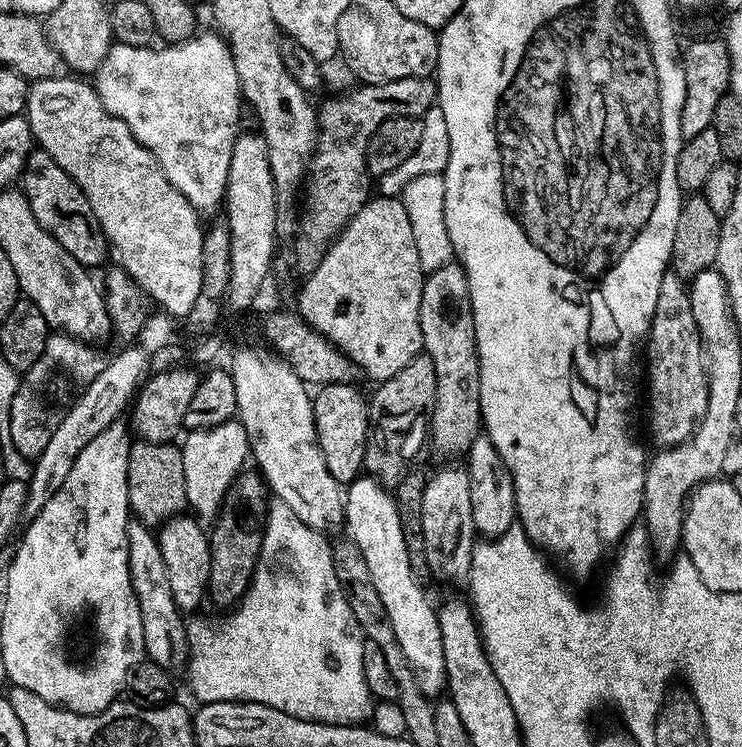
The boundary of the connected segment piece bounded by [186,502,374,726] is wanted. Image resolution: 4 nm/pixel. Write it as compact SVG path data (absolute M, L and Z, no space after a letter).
M279 502L269 503L268 519L264 521L264 541L260 547L260 557L256 559L256 573L252 576L252 585L248 588L248 593L240 599L235 608L225 615L228 616L225 620L207 620L206 617L200 616L201 614L196 614L187 621L189 658L186 673L188 672L188 688L197 696L197 701L200 704L241 700L247 704L274 706L274 710L282 710L294 718L317 720L323 724L360 726L373 715L374 697L372 691L366 686L366 678L362 674L362 654L364 653L365 639L360 628L356 625L356 619L352 617L348 598L338 582L338 574L334 574L332 544L330 540L327 540L328 538L325 533L306 526L306 522L302 522L298 518L298 514L294 514L294 510L290 510L290 506Z

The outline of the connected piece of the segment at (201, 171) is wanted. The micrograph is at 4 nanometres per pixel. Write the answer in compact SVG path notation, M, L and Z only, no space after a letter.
M215 31L204 32L192 36L189 40L183 40L181 44L168 44L167 46L149 46L139 48L138 46L126 46L125 44L113 43L112 49L109 50L108 56L94 73L94 87L98 98L102 102L104 109L114 118L128 124L129 130L138 138L138 142L144 148L148 148L156 156L156 161L162 166L166 178L178 191L194 206L194 210L199 212L201 217L212 218L216 211L221 211L225 203L225 192L227 190L227 172L230 170L231 150L235 144L238 135L236 123L240 120L240 104L242 108L242 93L240 83L238 82L238 70L234 70L234 58L232 51L228 49L228 41Z

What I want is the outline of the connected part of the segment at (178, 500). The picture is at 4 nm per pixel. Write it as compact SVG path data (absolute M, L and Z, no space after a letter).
M137 439L128 459L128 506L135 519L149 526L159 526L185 511L186 474L182 474L182 454L175 443L159 444Z

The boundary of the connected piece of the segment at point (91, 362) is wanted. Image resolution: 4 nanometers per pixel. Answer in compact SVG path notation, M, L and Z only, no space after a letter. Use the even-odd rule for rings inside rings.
M49 338L38 362L23 373L18 394L15 394L10 404L10 426L6 436L12 439L11 447L20 455L35 458L46 450L46 442L50 442L50 434L54 434L58 412L52 407L63 409L72 403L74 397L98 374L102 374L106 356L99 352L95 343L87 340L71 338ZM44 404L48 408L44 408Z

